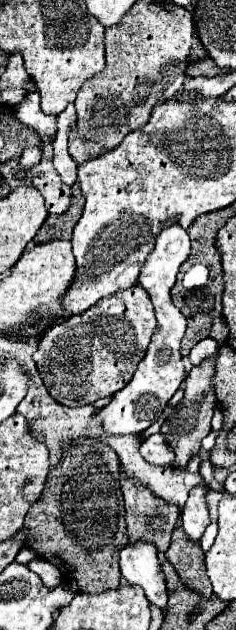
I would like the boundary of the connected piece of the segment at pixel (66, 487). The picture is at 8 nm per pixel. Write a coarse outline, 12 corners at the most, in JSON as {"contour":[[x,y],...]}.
{"contour":[[63,445],[27,547],[81,593],[117,587],[117,453]]}

